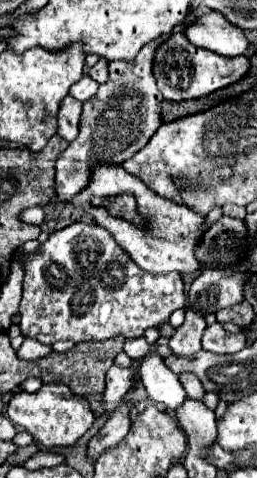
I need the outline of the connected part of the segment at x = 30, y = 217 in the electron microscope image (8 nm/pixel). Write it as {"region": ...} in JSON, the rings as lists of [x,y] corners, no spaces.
{"region":[[[32,207],[32,209],[24,211],[22,215],[24,215],[22,219],[24,219],[26,223],[34,223],[34,225],[42,225],[44,219],[46,219],[46,211],[44,211],[44,207]]]}

